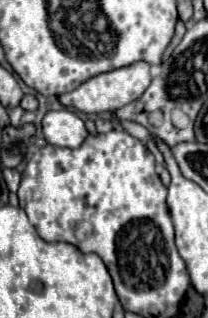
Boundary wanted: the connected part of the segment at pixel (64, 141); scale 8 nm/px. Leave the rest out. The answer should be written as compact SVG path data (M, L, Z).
M67 108L47 112L41 120L41 130L49 144L67 148L79 148L89 136L83 120Z

